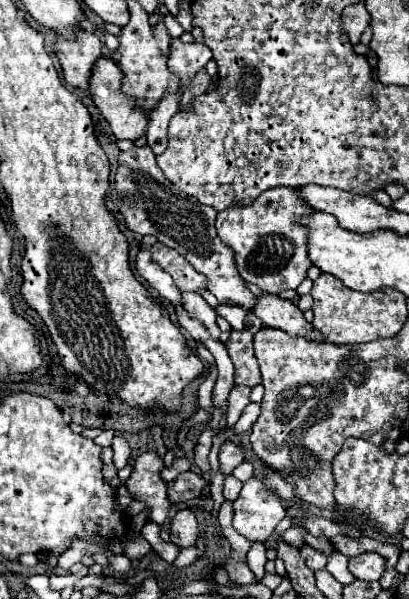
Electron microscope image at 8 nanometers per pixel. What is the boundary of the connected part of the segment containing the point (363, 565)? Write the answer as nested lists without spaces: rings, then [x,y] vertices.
[[[362,553],[350,559],[348,569],[356,579],[378,581],[386,571],[386,559],[378,553]]]

